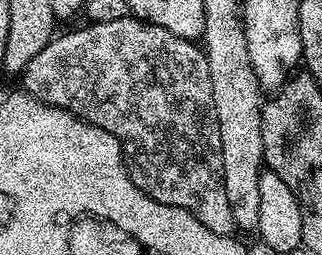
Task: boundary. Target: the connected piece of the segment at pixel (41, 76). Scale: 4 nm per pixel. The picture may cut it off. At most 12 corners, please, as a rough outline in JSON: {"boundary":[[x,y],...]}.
{"boundary":[[128,16],[22,89],[123,144],[130,182],[237,227],[206,53]]}

